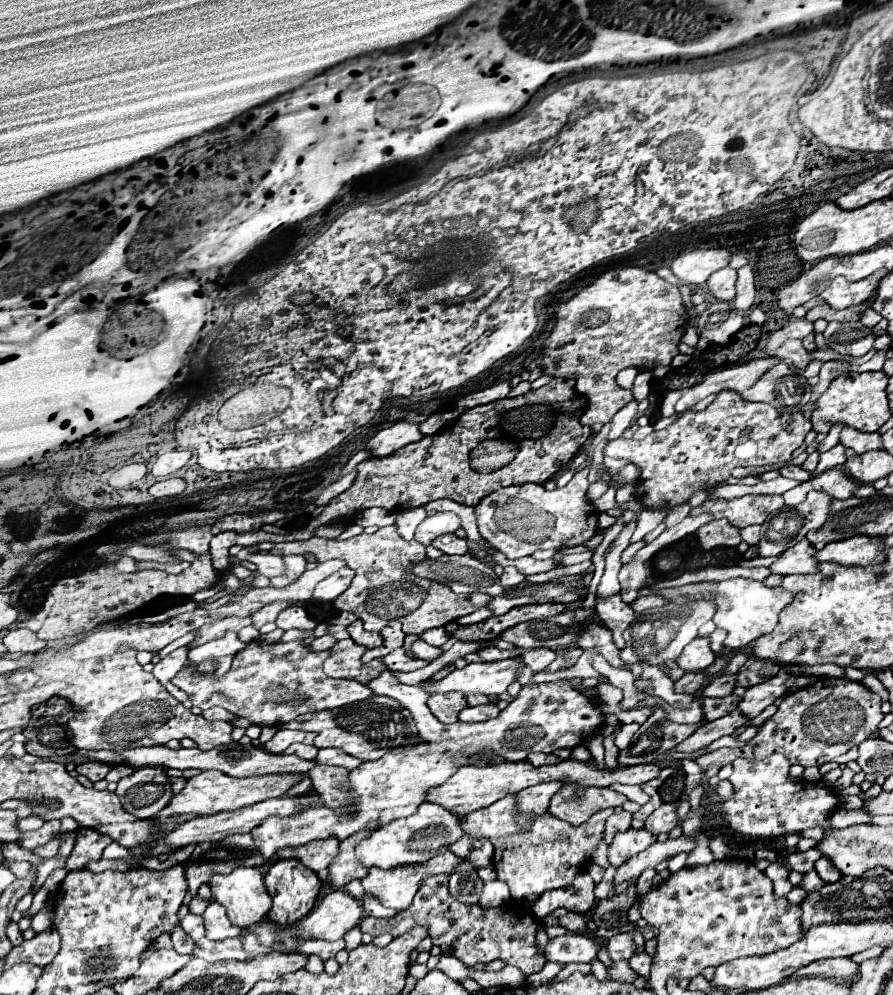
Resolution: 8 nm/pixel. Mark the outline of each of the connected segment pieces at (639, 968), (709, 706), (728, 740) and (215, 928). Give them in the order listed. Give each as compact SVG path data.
M633 953L633 957L629 959L629 965L635 973L643 975L645 979L649 979L649 965L651 965L651 957L647 953Z
M729 695L729 697L721 697L721 699L705 697L705 699L701 701L705 719L707 719L707 721L715 721L715 719L731 713L731 711L739 705L739 701L741 701L741 699L739 699L737 695Z
M723 736L717 740L715 740L713 743L705 747L705 752L710 753L711 751L715 751L719 748L722 748L724 746L735 748L735 747L743 747L746 745L748 741L745 742L738 742L736 741L732 736Z
M211 903L207 907L207 911L203 913L203 917L205 917L207 939L223 941L227 937L237 937L241 933L239 927L233 927L233 923L229 923L229 919L225 915L225 907L221 907L219 903Z

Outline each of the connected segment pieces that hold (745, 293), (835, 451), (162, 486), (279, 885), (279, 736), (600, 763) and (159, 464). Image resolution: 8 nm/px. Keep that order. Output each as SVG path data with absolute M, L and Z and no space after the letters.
M745 265L737 273L739 273L737 297L733 299L733 309L735 311L749 311L753 307L753 299L755 299L755 273L753 273L751 265Z
M839 443L833 449L829 449L827 453L821 455L821 461L819 461L819 465L817 465L815 471L811 473L811 477L813 478L827 469L839 467L843 463L845 463L845 447Z
M177 477L161 479L161 481L157 481L155 485L149 487L149 493L153 497L175 497L175 495L179 495L183 491L185 491L185 481L177 479Z
M281 859L271 865L271 869L265 875L265 887L273 899L273 907L269 911L269 919L277 925L293 925L299 919L303 919L315 905L317 895L321 891L321 881L317 873L309 871L301 861L297 859Z
M277 731L271 741L267 741L263 747L269 749L271 753L283 753L289 745L293 743L313 743L315 733L305 733L305 731Z
M593 738L593 739L589 739L589 741L587 741L586 746L588 748L588 750L590 751L590 753L592 754L593 758L597 763L597 766L600 769L605 768L605 762L604 762L604 757L605 757L605 749L603 746L603 738Z
M169 451L169 453L163 453L163 455L155 461L151 473L153 473L155 477L173 475L173 473L177 473L181 467L185 467L185 463L187 463L189 459L191 459L191 453L189 453L189 451Z

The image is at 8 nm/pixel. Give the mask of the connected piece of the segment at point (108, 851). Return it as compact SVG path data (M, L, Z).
M115 841L103 851L103 859L127 859L127 857L129 857L129 849L123 849Z

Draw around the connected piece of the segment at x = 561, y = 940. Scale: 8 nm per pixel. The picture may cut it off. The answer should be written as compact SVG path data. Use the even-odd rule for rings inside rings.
M565 933L549 939L545 947L547 961L559 963L591 963L597 959L601 945L583 933Z

